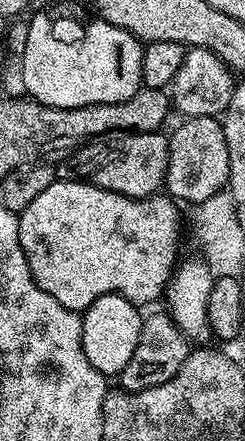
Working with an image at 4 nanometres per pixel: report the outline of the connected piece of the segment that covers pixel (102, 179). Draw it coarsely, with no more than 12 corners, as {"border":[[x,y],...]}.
{"border":[[163,131],[112,134],[55,165],[130,198],[154,196],[166,174]]}

